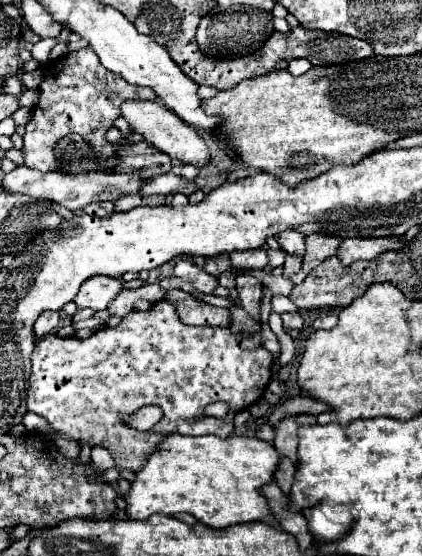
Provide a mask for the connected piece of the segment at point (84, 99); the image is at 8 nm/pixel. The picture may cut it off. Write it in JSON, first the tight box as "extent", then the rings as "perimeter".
{"extent":[22,48,156,172],"perimeter":[[[92,48],[74,50],[62,60],[48,62],[38,90],[40,90],[40,100],[34,108],[32,120],[26,124],[22,156],[28,168],[40,172],[50,172],[58,168],[58,160],[54,158],[54,144],[70,132],[80,134],[86,142],[92,144],[96,158],[98,162],[104,162],[104,168],[114,166],[116,146],[106,142],[104,134],[112,126],[112,122],[120,116],[120,104],[128,98],[140,98],[140,100],[156,98],[156,94],[148,90],[148,86],[134,88],[130,82],[124,82],[124,78],[120,78],[118,74],[106,70]]]}

